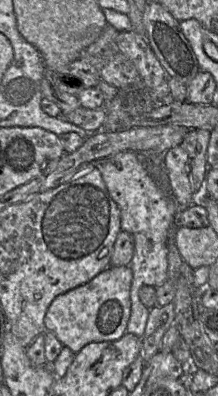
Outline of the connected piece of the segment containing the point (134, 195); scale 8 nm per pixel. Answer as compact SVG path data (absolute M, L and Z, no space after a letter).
M126 151L117 153L95 165L102 175L109 195L121 213L121 229L134 238L134 254L130 263L133 279L130 288L131 315L126 332L142 339L149 313L139 298L139 290L148 285L162 286L168 279L168 240L174 231L175 215L182 208L174 198L168 198L157 187L137 153Z

